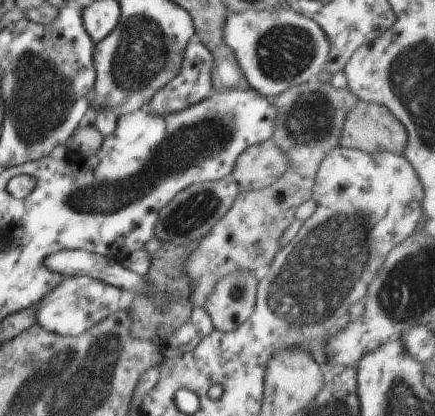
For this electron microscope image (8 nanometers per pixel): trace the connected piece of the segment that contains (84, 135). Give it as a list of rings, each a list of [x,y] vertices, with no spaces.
[[[82,123],[67,139],[66,157],[76,165],[84,165],[85,159],[93,156],[103,144],[103,135],[90,123]]]

